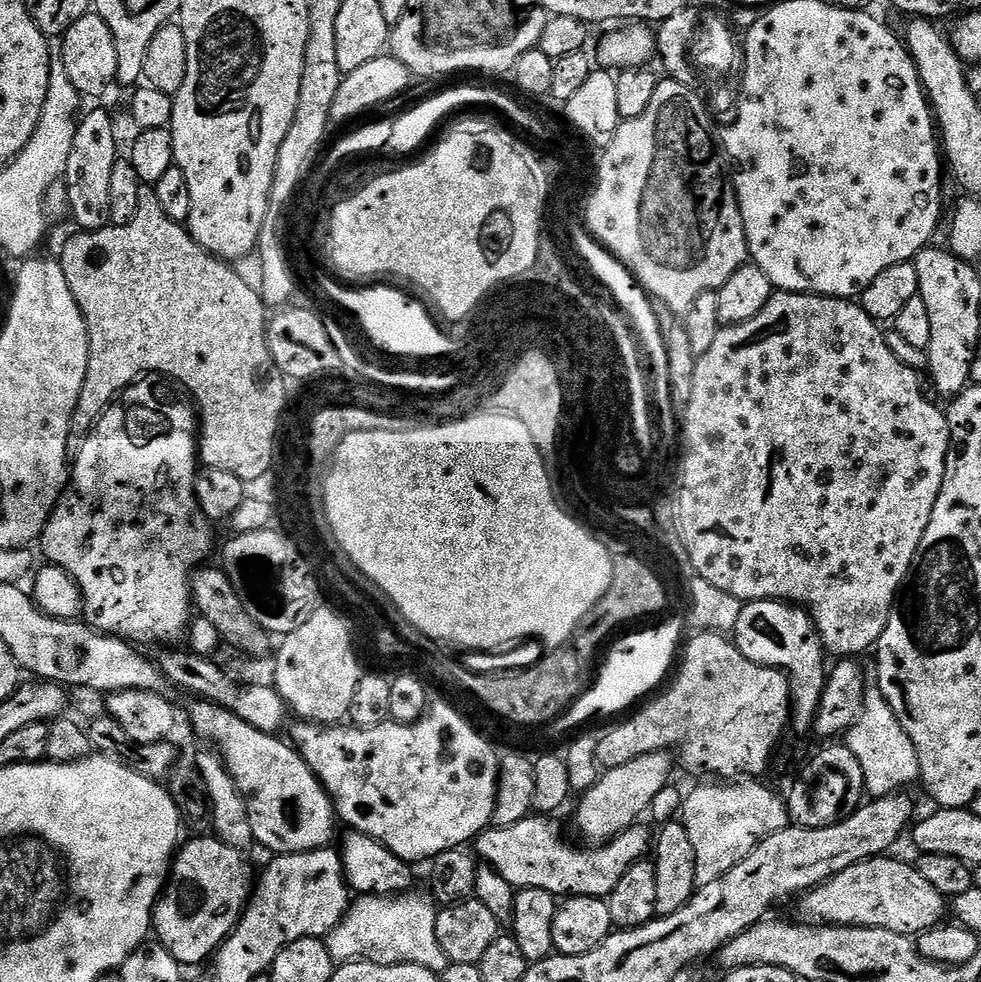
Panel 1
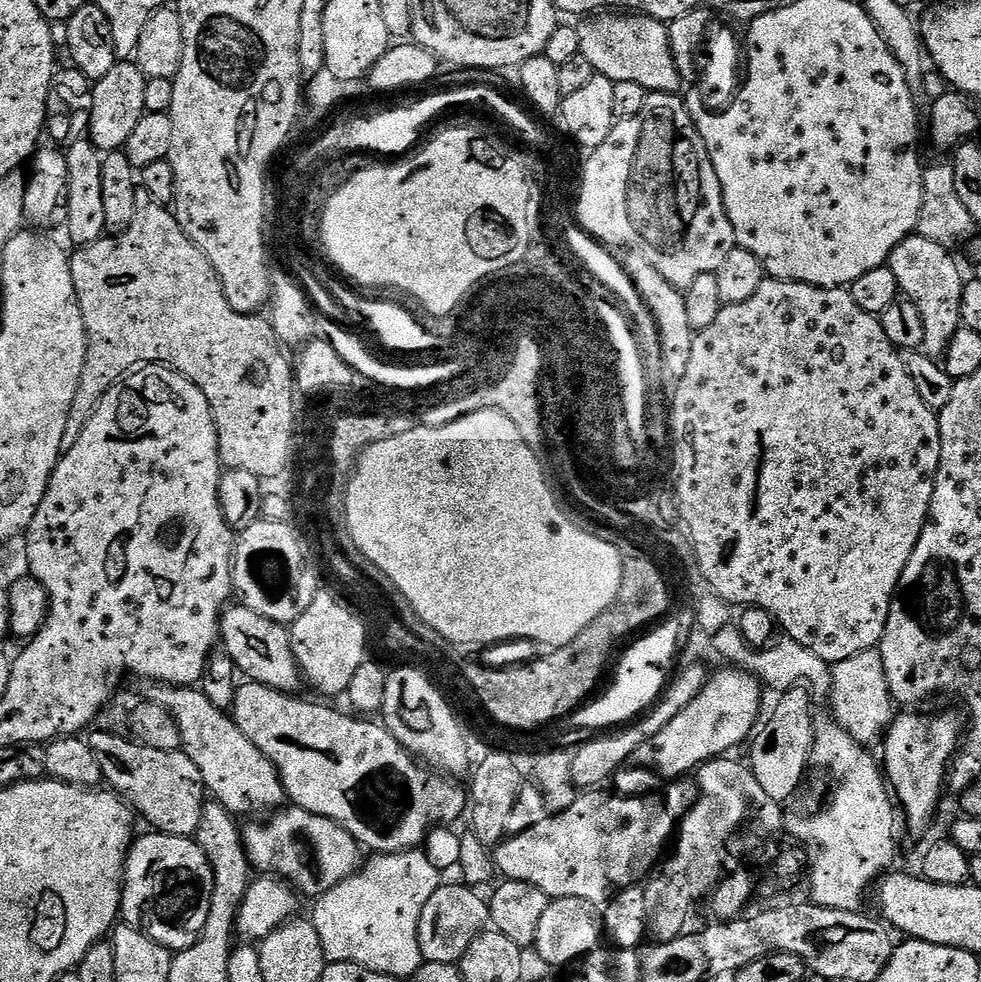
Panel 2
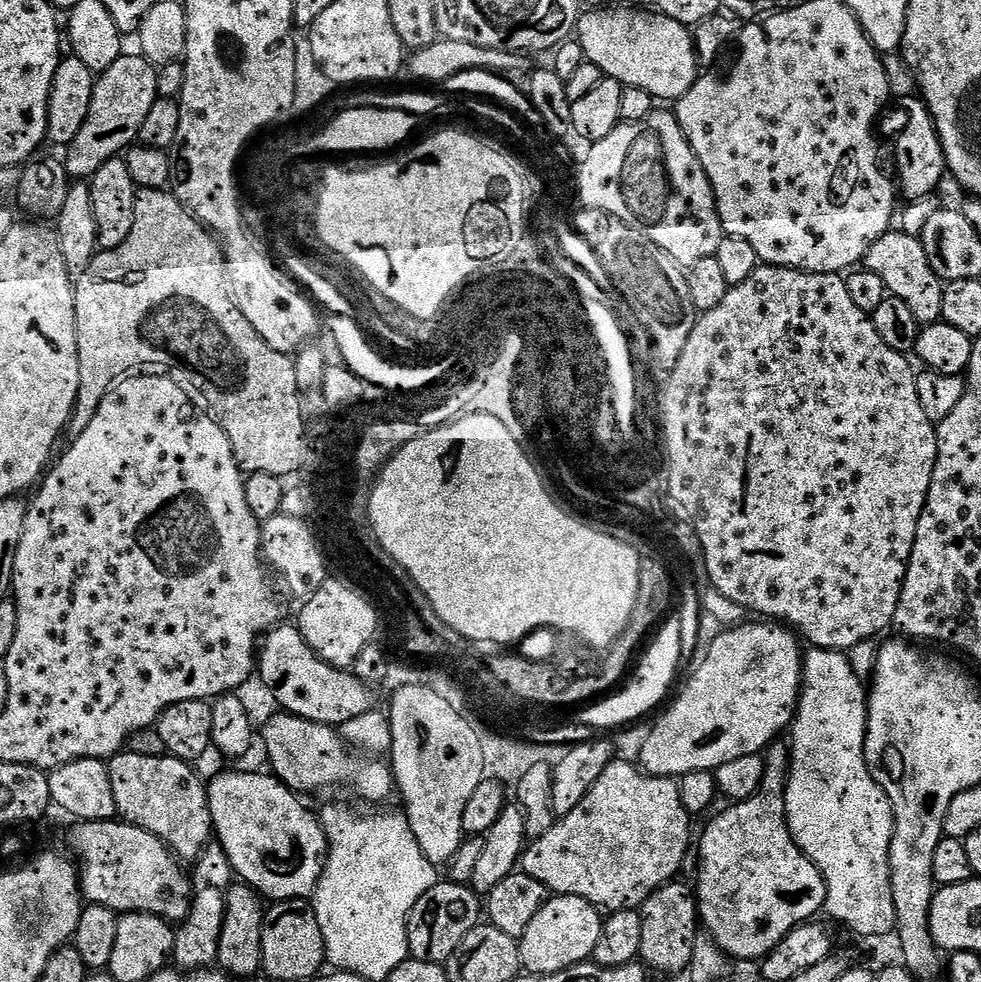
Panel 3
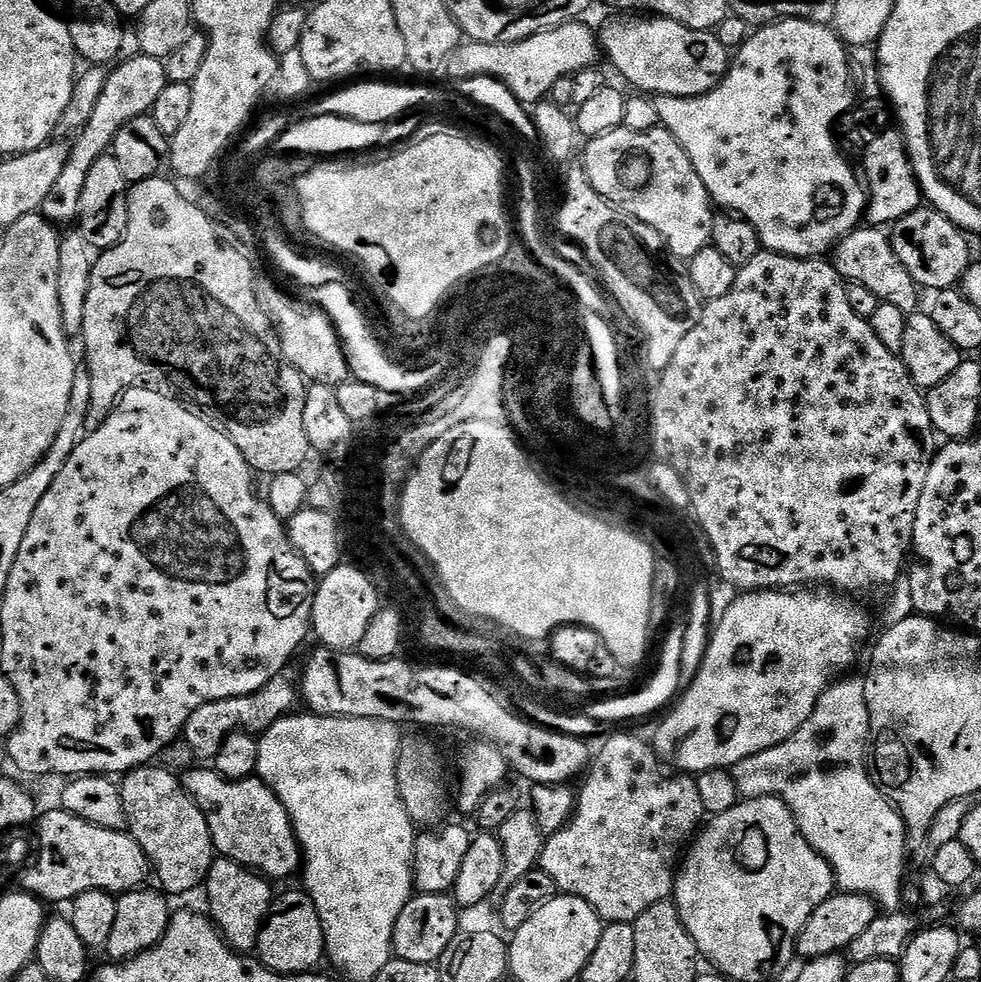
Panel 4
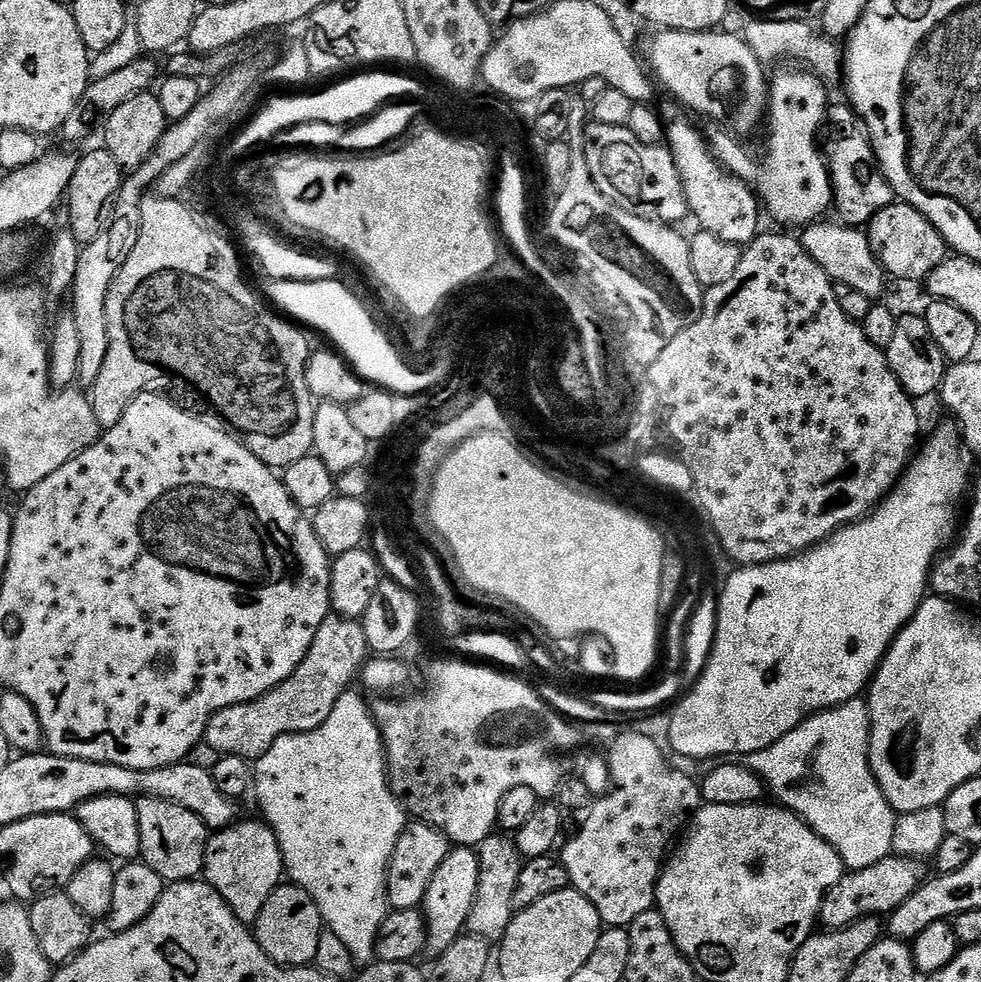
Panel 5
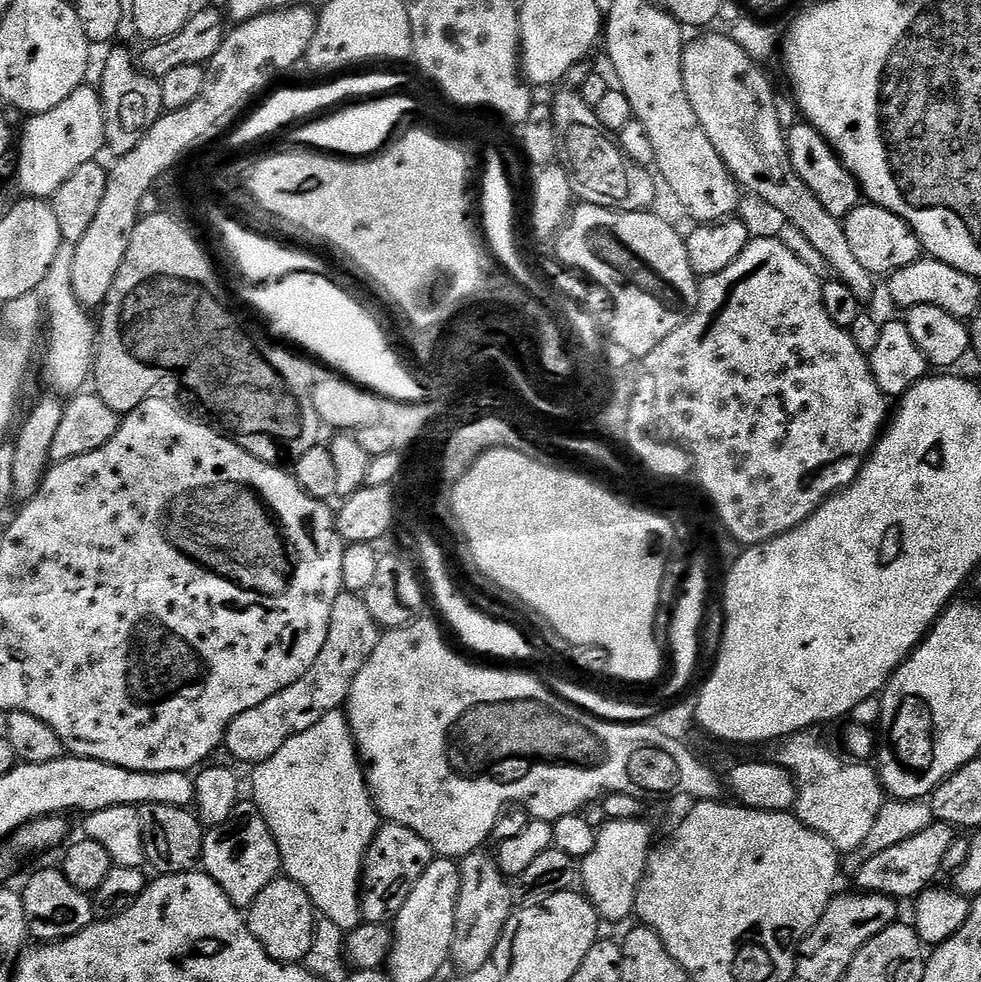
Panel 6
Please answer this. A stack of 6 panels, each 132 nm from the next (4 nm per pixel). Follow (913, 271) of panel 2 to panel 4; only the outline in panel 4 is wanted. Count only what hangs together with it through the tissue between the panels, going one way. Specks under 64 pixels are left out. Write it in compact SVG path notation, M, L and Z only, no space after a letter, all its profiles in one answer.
M861 226L846 234L832 249L830 262L847 283L858 282L861 286L866 286L866 290L871 290L883 303L898 306L898 310L906 314L921 307L921 289L914 282L914 278L910 278L910 270L902 266L898 254L894 254L892 237L883 227Z

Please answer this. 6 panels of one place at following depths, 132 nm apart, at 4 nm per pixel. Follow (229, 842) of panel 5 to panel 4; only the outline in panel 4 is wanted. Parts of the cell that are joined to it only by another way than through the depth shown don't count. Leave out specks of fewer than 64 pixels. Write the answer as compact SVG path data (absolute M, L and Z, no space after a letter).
M223 858L213 859L206 881L209 908L207 911L220 935L235 952L248 954L255 949L264 919L272 911L274 891L272 892L271 887L273 888L273 885L260 873L243 868L238 862Z

